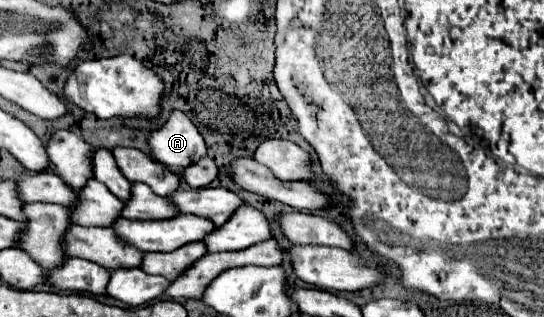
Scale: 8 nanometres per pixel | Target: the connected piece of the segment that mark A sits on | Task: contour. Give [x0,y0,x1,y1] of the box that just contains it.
[150,110,206,170]

